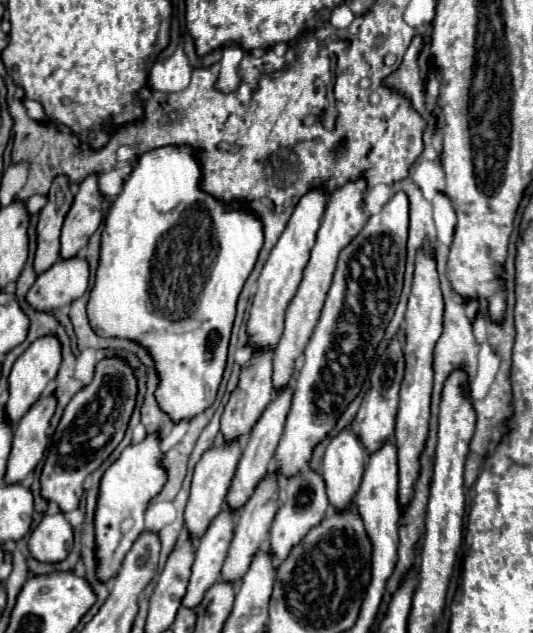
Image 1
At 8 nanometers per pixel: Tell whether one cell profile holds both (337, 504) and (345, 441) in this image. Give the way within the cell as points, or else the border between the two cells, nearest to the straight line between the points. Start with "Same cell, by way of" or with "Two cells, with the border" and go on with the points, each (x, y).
Same cell, by way of (350, 450)

